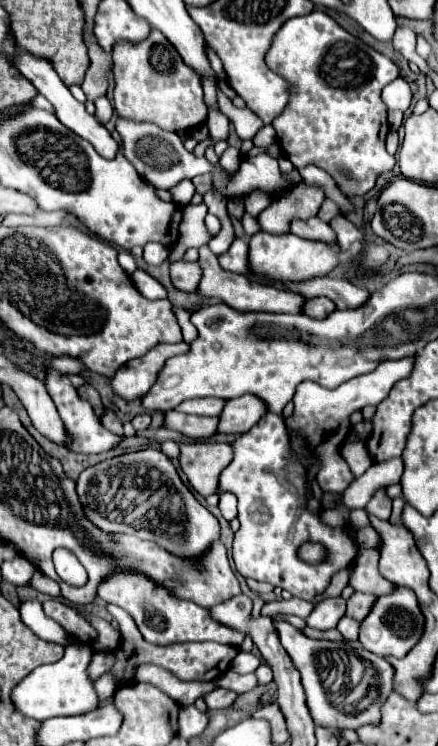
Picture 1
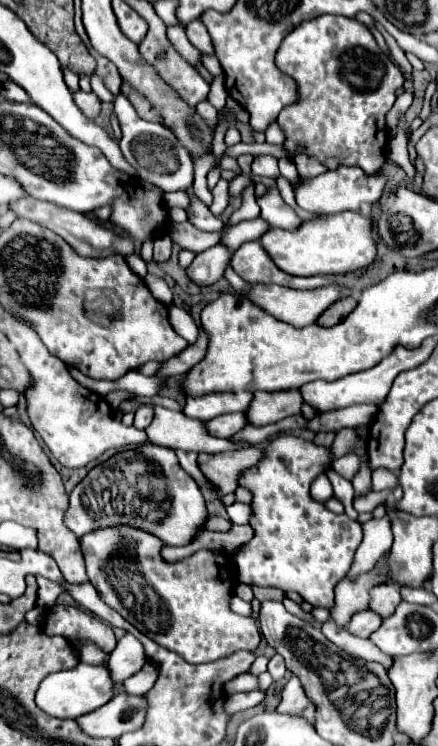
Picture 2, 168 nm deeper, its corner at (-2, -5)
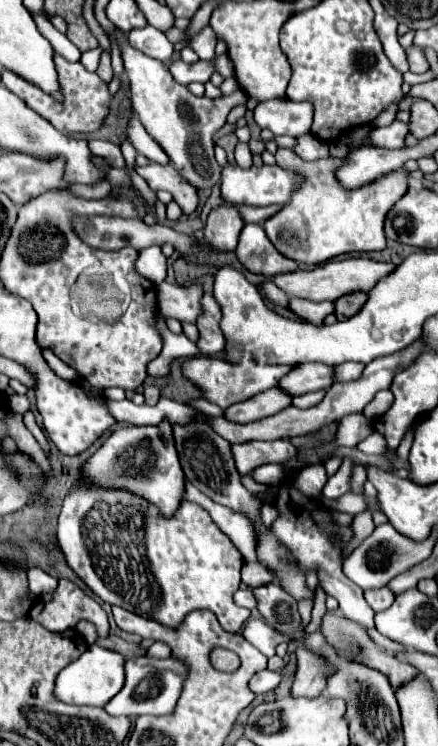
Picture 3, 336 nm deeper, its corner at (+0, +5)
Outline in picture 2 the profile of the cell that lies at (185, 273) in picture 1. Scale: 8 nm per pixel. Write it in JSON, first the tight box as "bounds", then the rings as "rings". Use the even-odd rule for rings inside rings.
{"bounds":[185,245,231,287],"rings":[[[223,245],[209,247],[207,251],[199,253],[193,259],[193,263],[185,269],[187,277],[201,287],[209,287],[223,275],[229,259],[231,259],[231,253],[227,247]]]}

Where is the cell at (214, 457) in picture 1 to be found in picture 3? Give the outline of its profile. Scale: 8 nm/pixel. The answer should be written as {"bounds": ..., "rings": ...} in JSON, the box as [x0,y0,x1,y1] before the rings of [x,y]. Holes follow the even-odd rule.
{"bounds":[231,439,297,475],"rings":[[[289,439],[247,441],[247,443],[237,443],[231,449],[235,465],[241,475],[251,473],[253,469],[265,463],[285,463],[297,453],[297,447]]]}

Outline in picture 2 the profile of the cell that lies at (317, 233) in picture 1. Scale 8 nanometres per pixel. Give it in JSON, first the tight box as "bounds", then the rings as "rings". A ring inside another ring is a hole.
{"bounds":[257,189,301,231],"rings":[[[267,189],[267,193],[257,199],[259,207],[261,207],[261,217],[271,225],[271,227],[279,227],[285,231],[295,231],[295,227],[301,227],[301,219],[299,215],[281,199],[277,189]]]}

